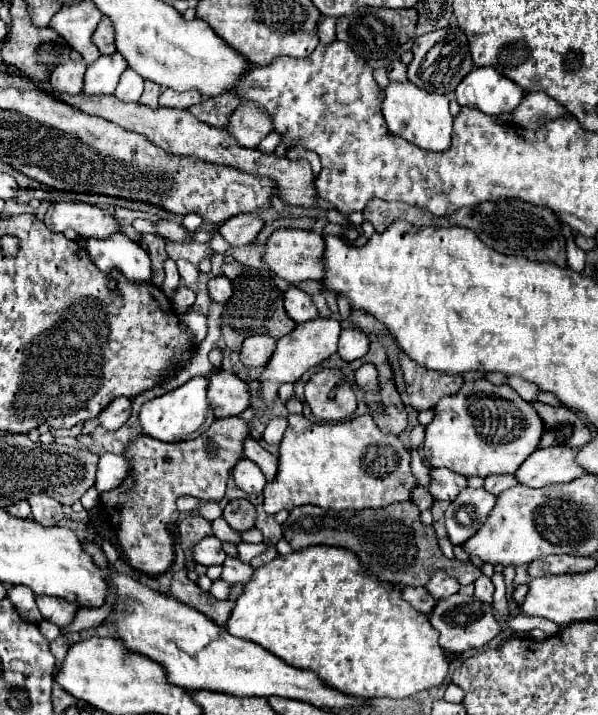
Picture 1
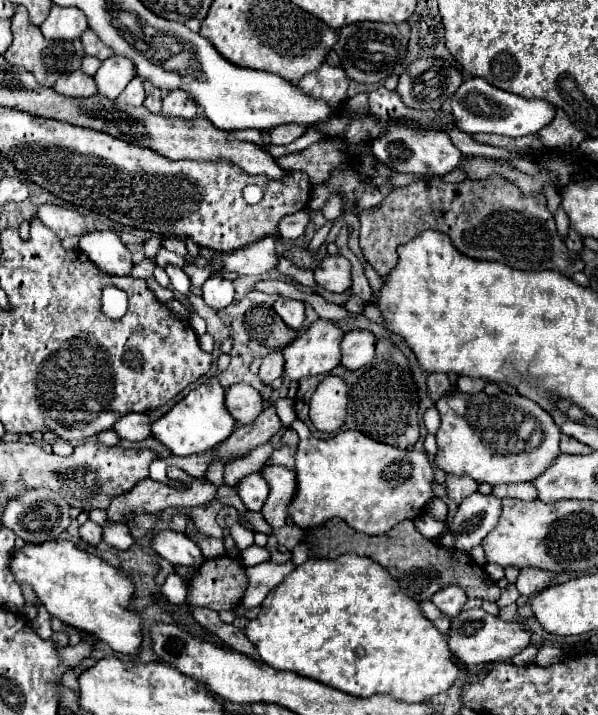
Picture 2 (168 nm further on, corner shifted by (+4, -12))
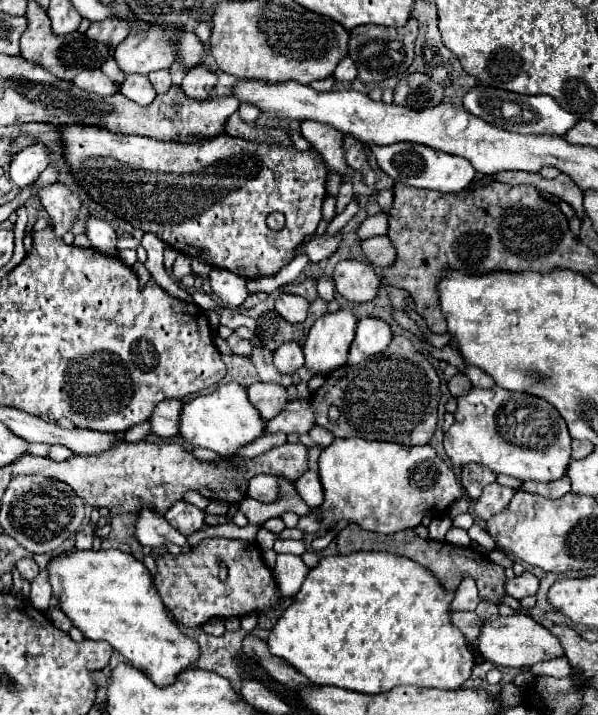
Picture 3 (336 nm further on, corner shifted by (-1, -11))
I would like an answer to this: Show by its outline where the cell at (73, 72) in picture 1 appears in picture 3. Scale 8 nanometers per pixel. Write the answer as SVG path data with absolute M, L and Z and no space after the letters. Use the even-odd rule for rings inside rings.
M87 69L77 73L77 77L73 79L73 85L79 89L85 89L89 93L97 93L97 95L113 95L115 93L115 83L103 75L101 69Z

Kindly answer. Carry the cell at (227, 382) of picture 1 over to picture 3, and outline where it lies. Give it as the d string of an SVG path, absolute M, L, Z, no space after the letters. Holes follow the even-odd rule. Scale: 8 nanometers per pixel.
M253 383L247 387L247 397L261 413L263 421L273 419L273 415L287 403L287 391L275 383Z

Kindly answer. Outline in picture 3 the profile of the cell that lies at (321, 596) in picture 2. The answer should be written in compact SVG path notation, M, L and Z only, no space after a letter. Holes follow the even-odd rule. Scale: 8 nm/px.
M373 551L321 557L319 565L307 573L307 577L303 581L303 587L295 595L289 609L285 609L283 615L273 625L273 629L269 633L269 639L267 639L267 645L269 645L269 651L275 657L285 659L291 667L295 667L301 675L305 675L315 685L335 685L335 687L351 689L351 691L357 691L357 693L385 693L385 691L391 691L393 687L399 687L399 685L435 687L435 689L443 689L443 691L459 689L469 679L471 669L475 665L475 657L473 657L471 649L467 647L465 637L449 623L449 611L451 611L449 603L451 603L451 599L453 599L453 593L443 591L441 585L437 583L437 579L429 571L425 571L421 565L417 565L415 561L411 561L407 557L399 557L399 555L391 555L391 553L373 553Z

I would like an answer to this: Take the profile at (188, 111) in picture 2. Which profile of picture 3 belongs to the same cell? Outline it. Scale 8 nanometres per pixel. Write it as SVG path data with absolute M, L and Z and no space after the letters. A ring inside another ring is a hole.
M201 65L201 67L195 67L191 69L183 83L181 83L181 91L191 97L191 99L197 99L197 101L205 101L209 99L209 91L213 89L213 85L217 83L217 77L213 71L209 71L207 65Z

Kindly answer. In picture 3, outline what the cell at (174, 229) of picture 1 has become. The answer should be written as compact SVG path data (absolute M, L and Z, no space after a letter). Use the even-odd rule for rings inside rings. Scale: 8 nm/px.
M325 235L315 237L315 239L311 239L311 241L301 243L301 245L297 247L297 251L295 251L295 257L307 255L307 257L309 257L311 261L315 261L315 263L317 263L317 261L323 261L323 259L331 257L331 253L337 249L339 241L341 241L341 237L337 237L337 235L333 235L333 237L325 237Z

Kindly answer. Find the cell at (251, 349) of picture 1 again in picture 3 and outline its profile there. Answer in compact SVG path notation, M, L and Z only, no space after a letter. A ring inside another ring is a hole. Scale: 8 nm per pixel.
M285 343L273 353L273 365L277 367L279 373L293 375L297 369L301 369L305 363L305 357L301 355L301 345L299 343Z

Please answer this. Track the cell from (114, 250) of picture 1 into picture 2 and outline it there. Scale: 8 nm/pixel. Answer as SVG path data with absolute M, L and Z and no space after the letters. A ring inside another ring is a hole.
M112 230L88 232L80 236L80 250L104 272L114 276L130 276L132 254Z

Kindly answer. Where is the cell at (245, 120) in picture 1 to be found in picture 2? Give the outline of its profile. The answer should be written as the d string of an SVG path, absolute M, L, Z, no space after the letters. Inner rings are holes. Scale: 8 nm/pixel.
M286 124L286 126L278 126L270 130L270 142L272 144L290 144L296 138L300 138L308 128L300 126L300 124Z

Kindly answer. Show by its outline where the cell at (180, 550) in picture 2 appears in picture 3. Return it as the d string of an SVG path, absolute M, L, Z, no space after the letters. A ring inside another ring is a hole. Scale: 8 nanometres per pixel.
M147 505L139 513L135 535L137 535L139 543L147 545L147 547L165 547L167 543L175 543L183 549L187 545L187 539L183 535L179 535L179 531L175 531L167 523L165 517L155 515L151 511L151 507L147 507Z

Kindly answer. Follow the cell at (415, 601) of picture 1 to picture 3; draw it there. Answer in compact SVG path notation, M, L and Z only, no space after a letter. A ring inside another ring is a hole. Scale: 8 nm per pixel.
M451 611L449 619L453 623L453 627L457 627L469 641L475 641L479 635L479 627L483 623L481 617L477 617L473 611L465 613L465 611Z

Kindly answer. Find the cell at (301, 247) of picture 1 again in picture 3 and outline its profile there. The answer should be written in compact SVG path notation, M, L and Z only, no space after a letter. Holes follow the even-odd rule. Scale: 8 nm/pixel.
M339 261L333 273L337 291L349 301L371 301L379 291L379 275L373 267L361 261Z

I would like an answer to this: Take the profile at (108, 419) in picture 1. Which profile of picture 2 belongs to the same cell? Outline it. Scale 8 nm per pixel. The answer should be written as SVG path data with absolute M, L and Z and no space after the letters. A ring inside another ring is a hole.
M128 414L128 416L122 416L114 430L118 432L118 436L122 440L128 440L128 442L142 442L146 438L150 438L150 420L148 420L148 414Z

